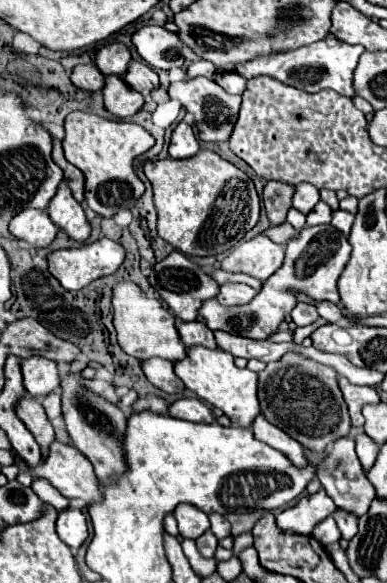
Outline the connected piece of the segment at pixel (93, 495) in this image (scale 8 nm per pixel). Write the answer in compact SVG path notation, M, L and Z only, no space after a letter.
M55 442L51 448L49 448L49 456L45 460L45 464L41 466L35 466L31 472L27 474L19 474L17 476L17 482L23 484L23 486L31 486L33 478L47 478L65 498L81 498L85 500L87 504L89 502L101 502L101 486L99 486L99 480L95 476L95 470L93 466L87 462L87 458L83 458L83 454L79 454L79 450L75 450L75 446L67 446L67 444L61 444L61 442Z

